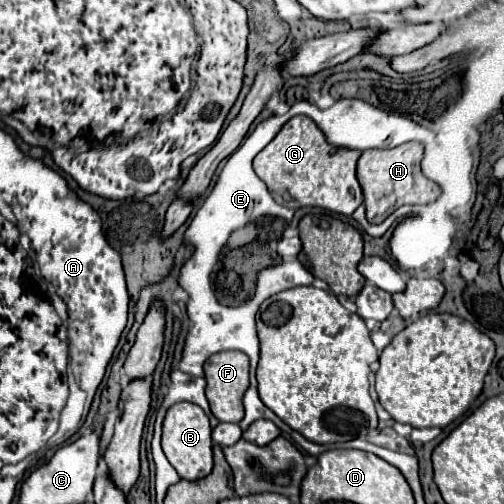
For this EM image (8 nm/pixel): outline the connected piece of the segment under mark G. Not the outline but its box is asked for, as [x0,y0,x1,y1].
[253,116,363,216]

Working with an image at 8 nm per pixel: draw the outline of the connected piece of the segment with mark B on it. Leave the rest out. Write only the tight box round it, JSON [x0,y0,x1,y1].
[161,402,213,480]

